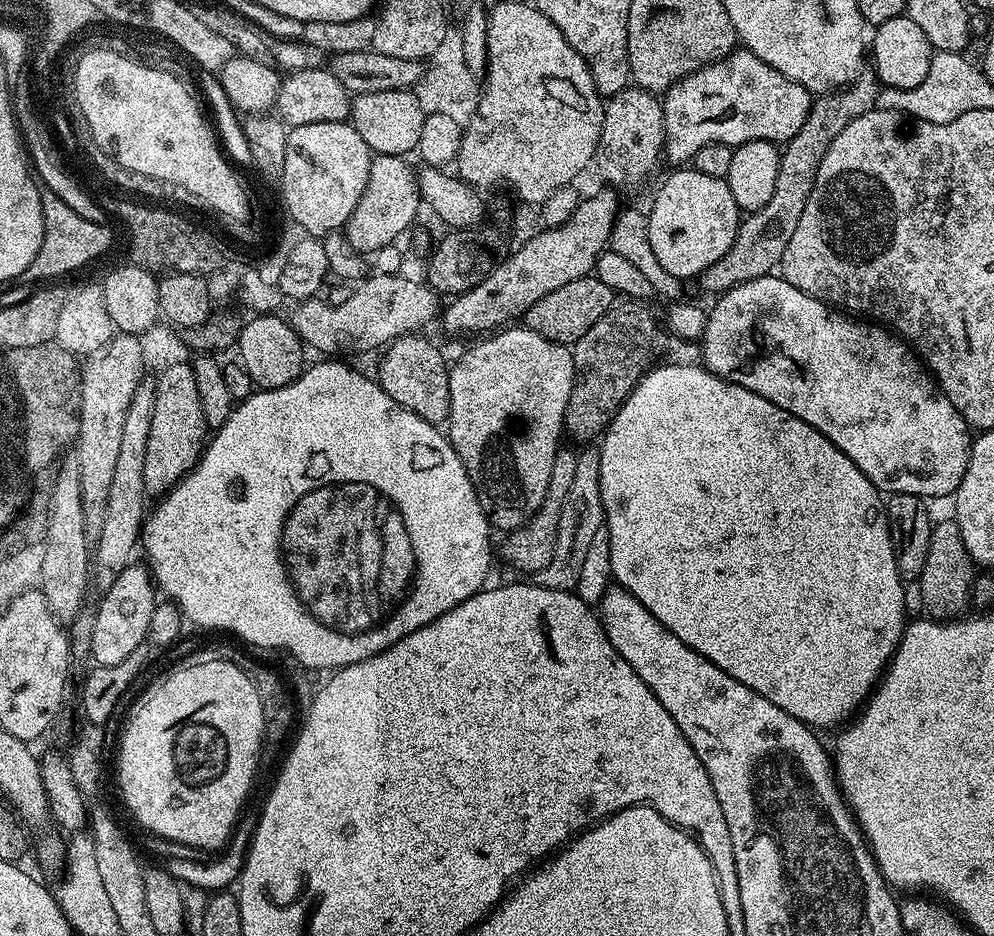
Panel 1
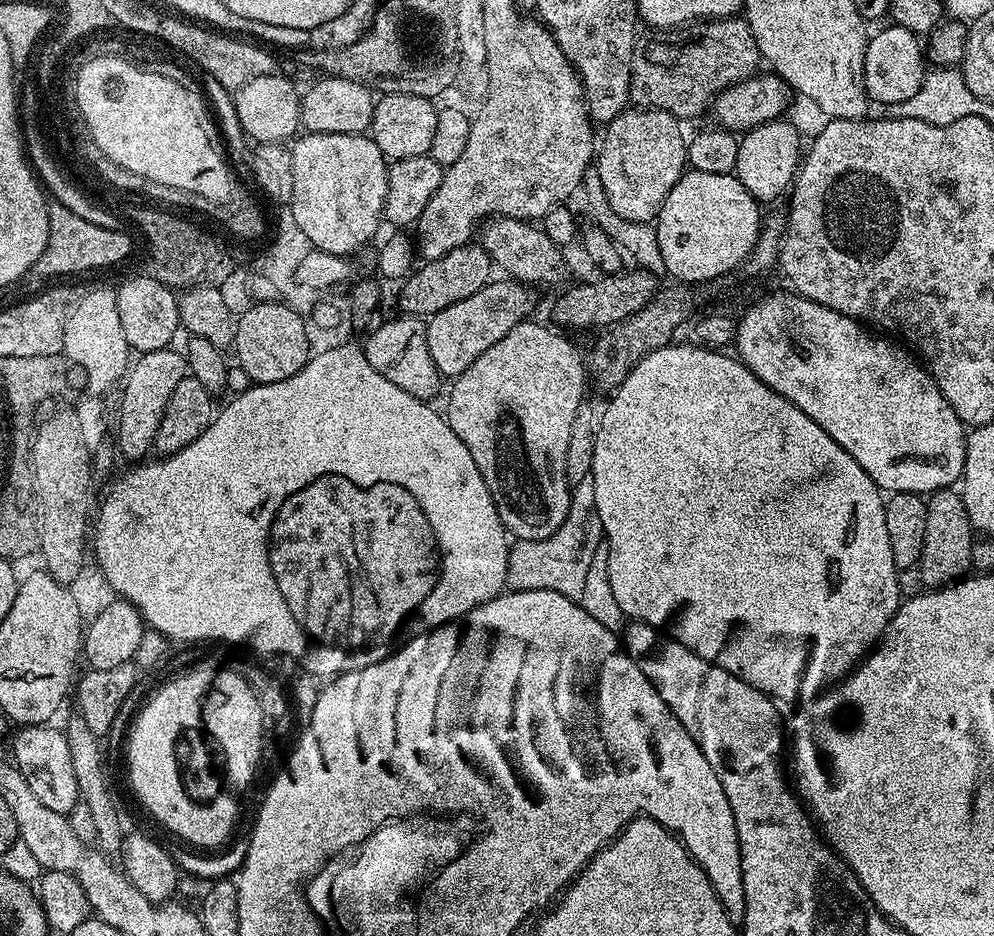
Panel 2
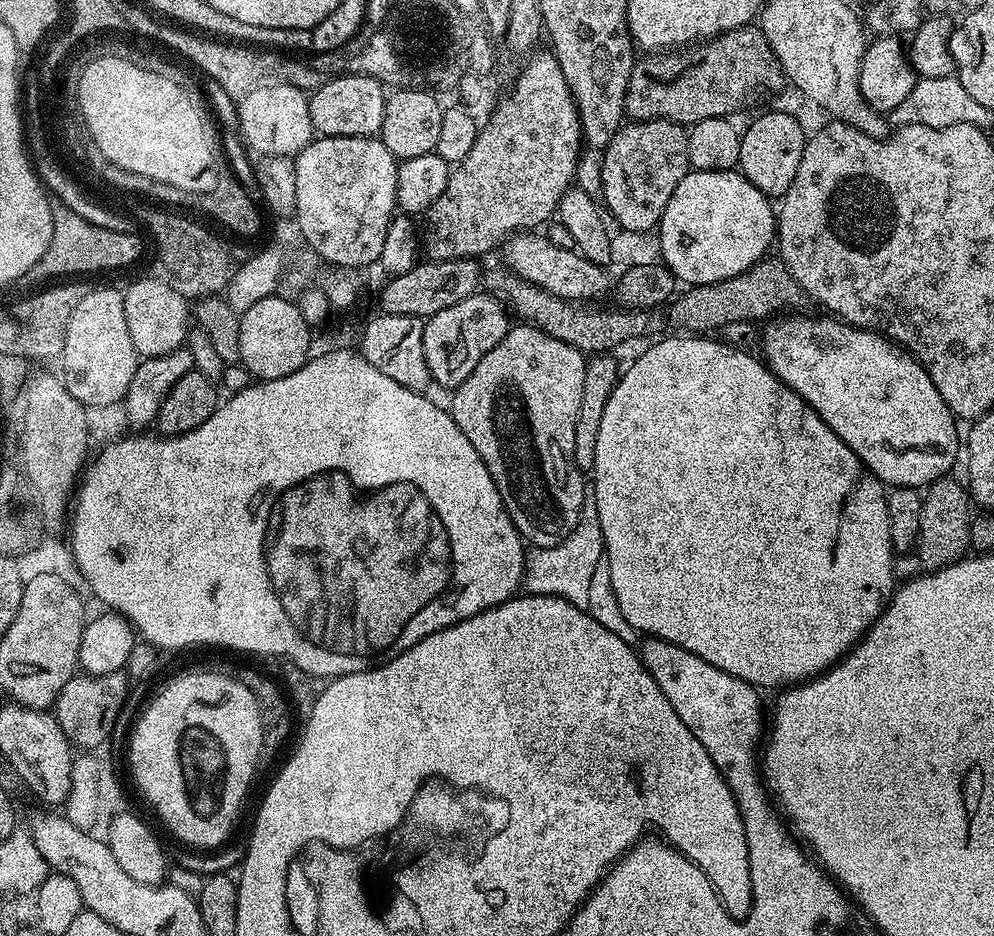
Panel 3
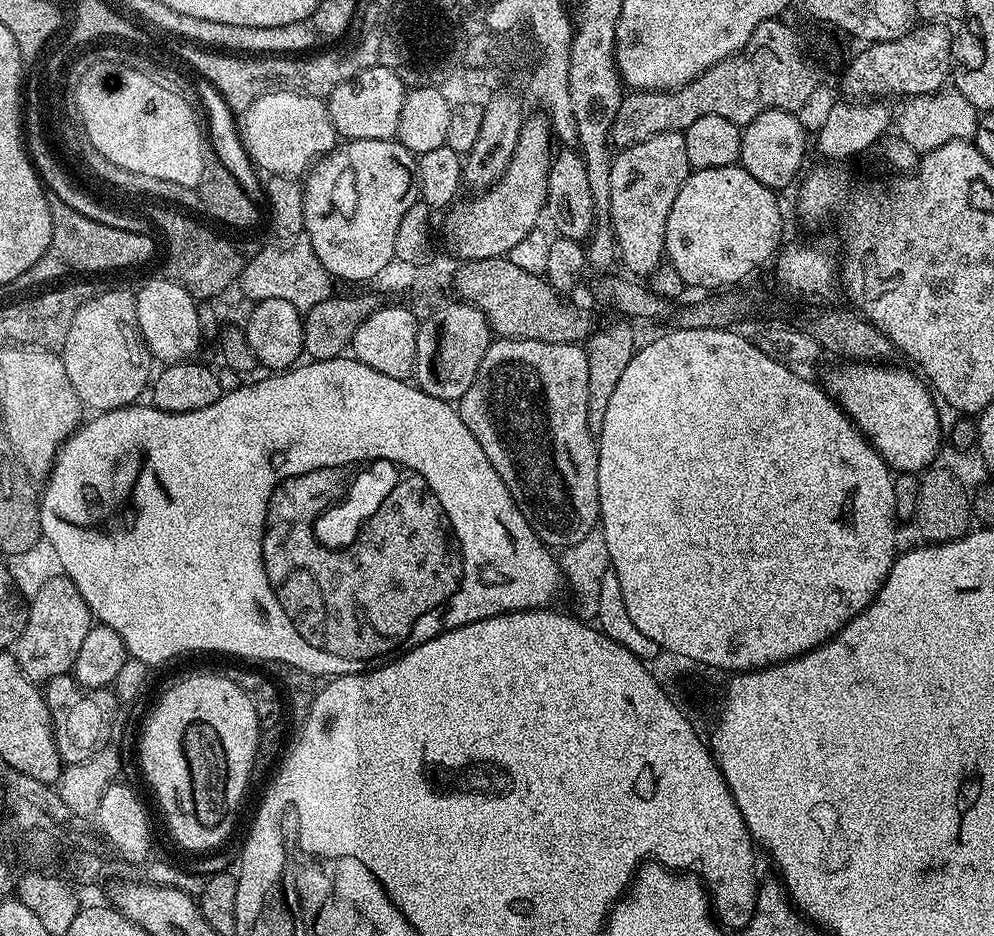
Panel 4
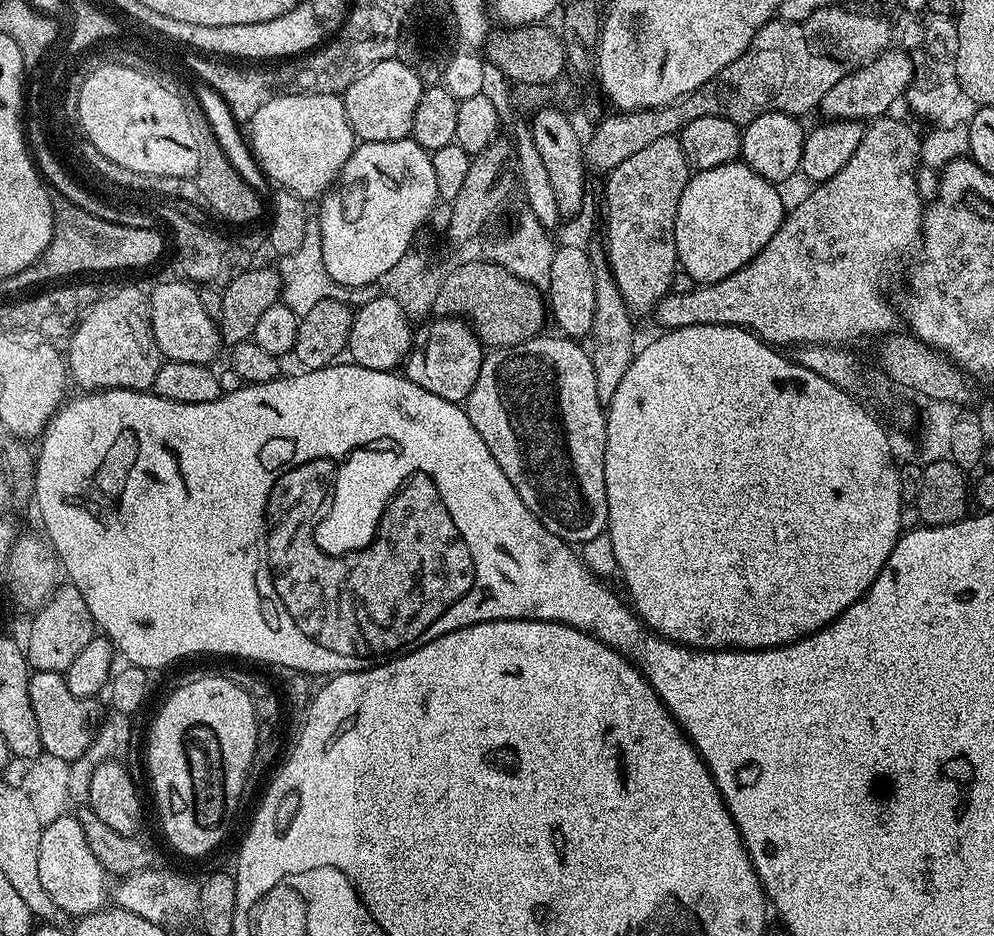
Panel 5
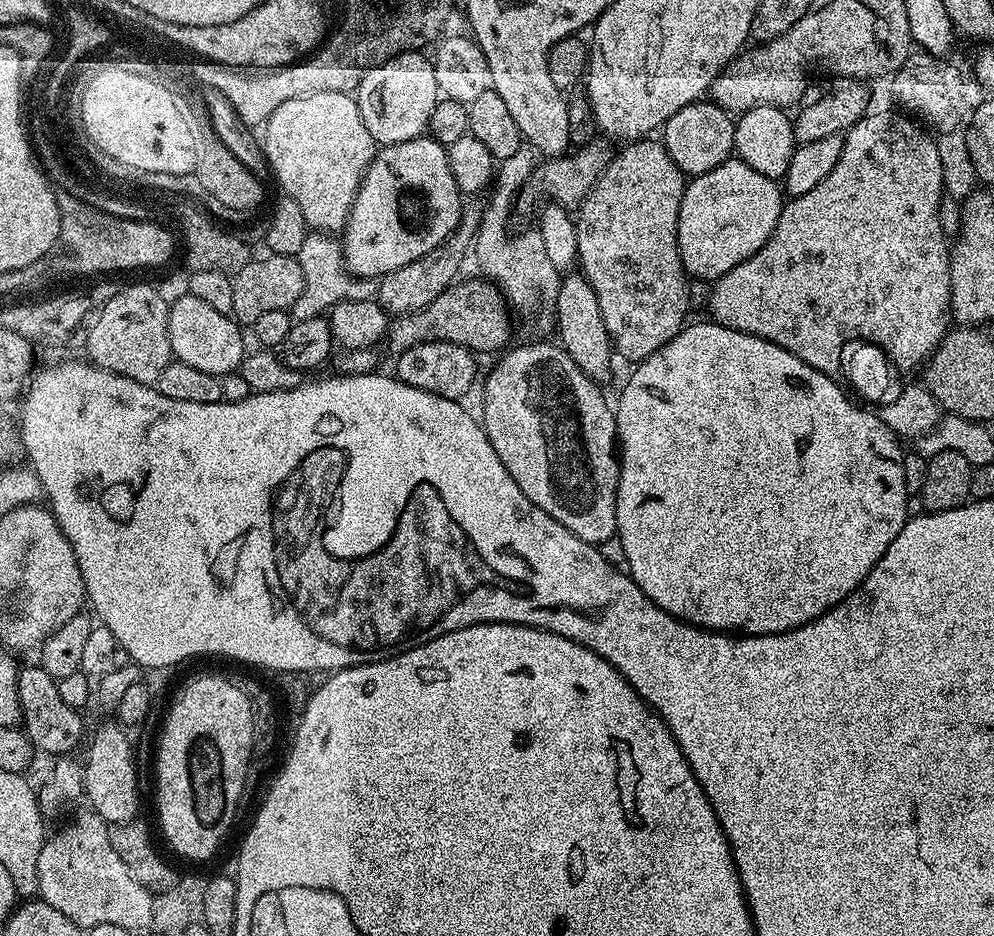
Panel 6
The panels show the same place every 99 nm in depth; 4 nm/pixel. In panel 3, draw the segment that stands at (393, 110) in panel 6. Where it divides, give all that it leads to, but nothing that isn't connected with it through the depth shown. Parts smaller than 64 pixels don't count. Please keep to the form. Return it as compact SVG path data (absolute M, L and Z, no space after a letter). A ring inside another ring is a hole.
M343 74L333 80L325 79L320 87L308 96L308 109L313 129L320 136L375 137L384 117L385 85L374 77Z

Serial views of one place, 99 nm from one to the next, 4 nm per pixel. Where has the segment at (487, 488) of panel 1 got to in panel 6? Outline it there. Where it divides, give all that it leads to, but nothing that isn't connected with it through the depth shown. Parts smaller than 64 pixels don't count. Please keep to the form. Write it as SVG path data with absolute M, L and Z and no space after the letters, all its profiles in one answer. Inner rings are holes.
M559 343L512 346L500 358L484 380L482 427L490 438L490 446L502 458L502 466L506 466L510 478L518 482L518 490L534 506L546 510L554 522L566 526L570 534L586 543L605 544L616 536L616 495L620 481L620 462L614 451L618 437L613 405L608 405L607 398L600 393L601 385L588 377Z

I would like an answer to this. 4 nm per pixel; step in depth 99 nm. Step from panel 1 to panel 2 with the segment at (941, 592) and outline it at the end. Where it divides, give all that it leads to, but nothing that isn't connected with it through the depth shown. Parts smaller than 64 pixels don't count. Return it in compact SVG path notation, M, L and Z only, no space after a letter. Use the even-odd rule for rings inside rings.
M956 490L933 492L926 500L926 538L922 538L922 554L918 567L928 590L955 585L969 575L974 529L966 514L963 495Z

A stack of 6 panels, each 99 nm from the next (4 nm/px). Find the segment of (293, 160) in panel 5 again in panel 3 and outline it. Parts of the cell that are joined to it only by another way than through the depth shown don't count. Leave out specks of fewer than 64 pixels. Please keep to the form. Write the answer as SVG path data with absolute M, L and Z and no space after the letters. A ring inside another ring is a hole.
M268 82L246 94L238 104L238 123L245 145L261 157L294 158L314 138L308 96L303 87L292 82Z

